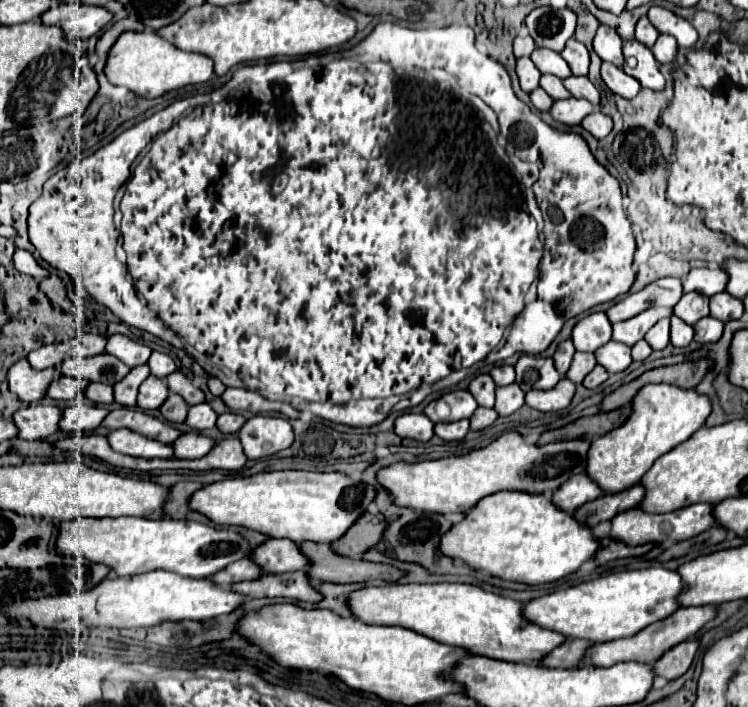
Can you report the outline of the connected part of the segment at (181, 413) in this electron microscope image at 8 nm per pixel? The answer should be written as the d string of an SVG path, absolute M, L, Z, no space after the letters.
M171 393L169 399L167 399L167 403L161 405L159 409L161 409L161 413L163 413L163 417L165 417L167 421L171 421L171 423L183 423L183 421L187 419L189 405L185 403L185 399L183 399L181 395Z

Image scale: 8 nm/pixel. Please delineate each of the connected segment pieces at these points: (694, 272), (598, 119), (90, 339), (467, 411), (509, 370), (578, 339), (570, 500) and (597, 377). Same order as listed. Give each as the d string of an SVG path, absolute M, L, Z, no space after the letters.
M691 269L683 279L683 293L697 291L701 295L717 295L725 291L725 271L719 269Z
M595 111L593 115L589 115L581 125L583 125L595 139L605 139L605 137L611 133L611 129L613 129L611 117L603 115L601 111Z
M85 335L81 339L81 343L87 347L89 355L101 355L105 353L105 345L107 345L107 337L105 335Z
M449 391L441 397L449 407L451 407L451 415L447 421L459 421L459 419L469 419L475 409L477 409L477 401L473 399L473 395L469 391Z
M499 365L499 367L493 367L491 373L489 373L495 381L497 387L503 387L503 385L511 385L515 381L515 369L511 365Z
M591 313L577 321L573 327L573 343L577 351L597 351L611 341L611 323L605 313Z
M573 475L569 483L559 487L559 491L553 495L553 501L561 503L565 511L575 511L581 505L599 499L601 495L605 495L605 491L589 475Z
M597 365L597 367L595 367L595 369L585 377L583 385L585 385L587 389L597 389L603 381L607 381L607 377L609 377L607 369L605 369L605 367L601 367L601 365Z

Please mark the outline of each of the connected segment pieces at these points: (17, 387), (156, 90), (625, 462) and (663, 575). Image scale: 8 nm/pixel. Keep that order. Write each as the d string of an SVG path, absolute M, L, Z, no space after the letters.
M19 359L11 369L9 369L9 389L25 401L39 401L47 395L47 389L53 381L61 377L61 371L57 367L49 369L33 369L29 367L27 359Z
M125 31L117 39L115 47L109 51L105 75L113 85L125 85L139 97L155 99L165 95L167 91L181 89L185 85L209 81L213 75L213 59L201 53L181 51L179 47L175 47L153 31Z
M669 383L645 385L633 399L633 413L625 425L593 441L587 459L587 473L605 487L607 493L625 491L641 481L653 463L679 443L699 431L711 415L711 399L695 389L681 389Z
M665 567L635 569L611 573L595 581L579 583L575 587L533 599L525 603L525 613L533 619L533 623L541 623L541 627L549 627L551 631L559 631L567 637L593 639L597 643L605 643L631 637L647 625L669 617L681 607L679 595L687 587L689 585L681 579L679 571Z

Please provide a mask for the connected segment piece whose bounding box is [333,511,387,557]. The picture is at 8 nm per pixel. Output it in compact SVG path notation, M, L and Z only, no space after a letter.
M369 511L369 515L363 515L349 529L349 535L343 535L343 539L333 545L333 549L345 557L363 557L381 541L381 537L385 535L385 527L385 515L379 511Z

